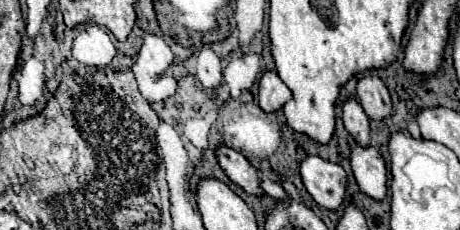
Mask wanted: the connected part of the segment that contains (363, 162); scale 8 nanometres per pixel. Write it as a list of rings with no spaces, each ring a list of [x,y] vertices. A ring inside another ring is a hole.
[[[353,142],[351,146],[351,168],[359,188],[375,198],[383,200],[387,194],[387,170],[383,156],[373,146],[361,146]]]

